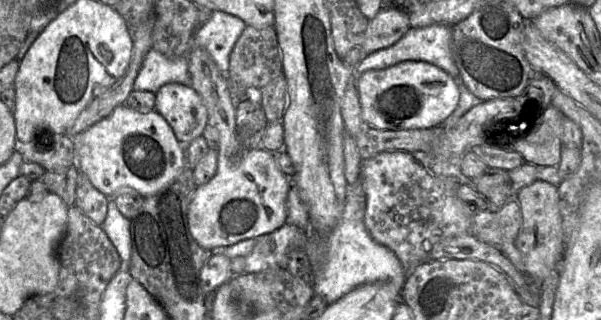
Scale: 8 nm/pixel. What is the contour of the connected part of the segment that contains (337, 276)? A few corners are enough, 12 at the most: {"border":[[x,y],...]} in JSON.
{"border":[[348,185],[342,218],[326,241],[331,304],[355,289],[407,273],[365,227],[366,197]]}

